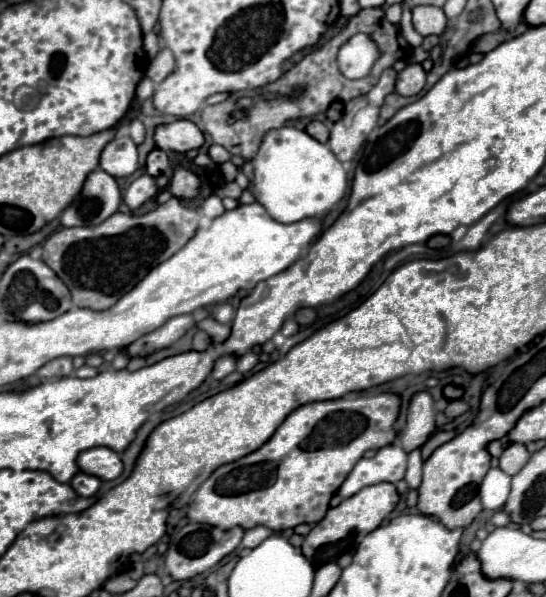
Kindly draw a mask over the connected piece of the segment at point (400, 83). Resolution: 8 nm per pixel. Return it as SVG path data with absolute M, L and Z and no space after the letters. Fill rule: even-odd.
M409 64L399 72L395 92L401 96L415 96L423 90L423 86L425 86L425 70L421 68L421 64Z

